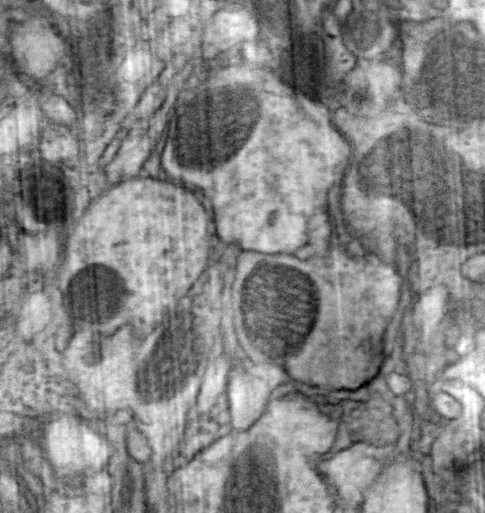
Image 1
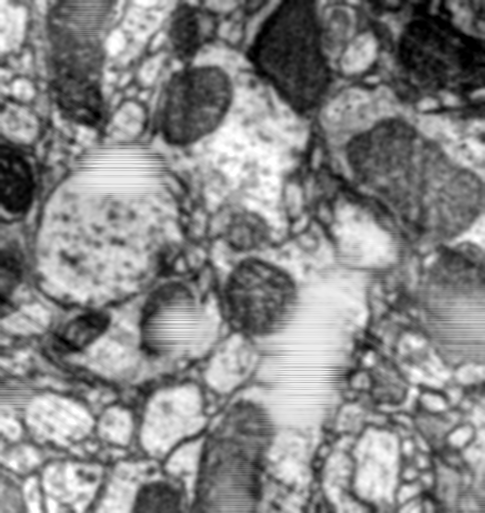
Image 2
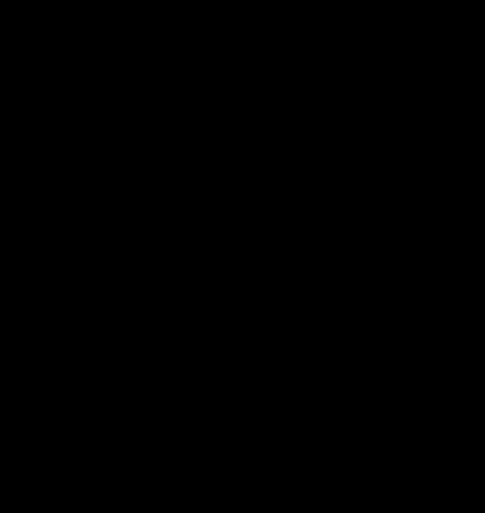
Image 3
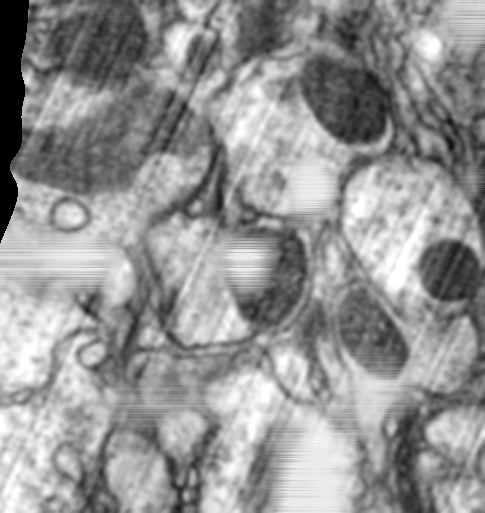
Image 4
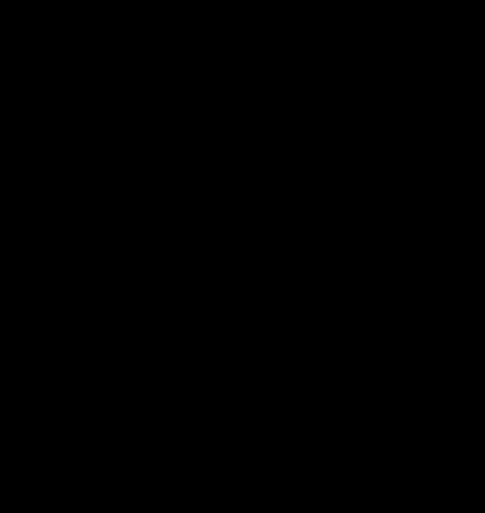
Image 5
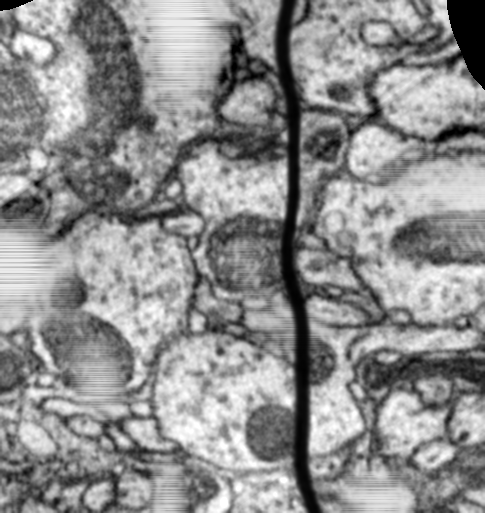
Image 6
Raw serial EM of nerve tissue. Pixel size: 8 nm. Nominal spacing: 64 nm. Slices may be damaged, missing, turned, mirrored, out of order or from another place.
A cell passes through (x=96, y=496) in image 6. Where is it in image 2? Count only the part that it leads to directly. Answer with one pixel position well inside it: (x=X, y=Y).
(x=23, y=88)

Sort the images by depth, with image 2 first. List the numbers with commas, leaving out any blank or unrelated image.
2, 1, 4, 6

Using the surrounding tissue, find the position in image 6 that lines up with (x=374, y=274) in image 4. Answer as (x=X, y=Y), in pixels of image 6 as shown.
(x=266, y=358)

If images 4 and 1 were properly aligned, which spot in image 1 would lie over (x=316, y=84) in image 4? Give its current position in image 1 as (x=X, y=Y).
(x=243, y=118)

